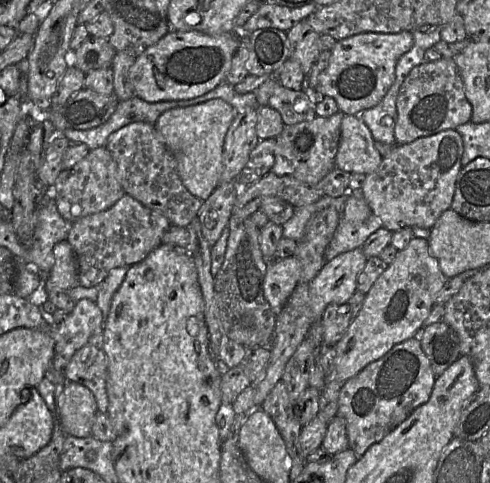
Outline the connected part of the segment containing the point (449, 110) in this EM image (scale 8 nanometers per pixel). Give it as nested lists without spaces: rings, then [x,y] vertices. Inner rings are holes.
[[[441,57],[437,61],[423,62],[414,67],[405,78],[398,93],[395,139],[397,145],[456,129],[471,121],[472,105],[466,98],[460,70],[454,59]]]

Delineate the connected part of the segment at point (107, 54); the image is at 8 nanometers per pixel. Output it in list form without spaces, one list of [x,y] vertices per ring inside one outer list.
[[[89,35],[75,50],[75,66],[85,74],[95,69],[112,68],[115,54],[108,39]]]

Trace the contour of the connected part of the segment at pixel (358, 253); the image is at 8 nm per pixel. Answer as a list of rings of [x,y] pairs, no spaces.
[[[362,247],[337,255],[327,261],[309,282],[312,324],[321,321],[329,304],[347,304],[357,290],[357,279],[367,257]]]

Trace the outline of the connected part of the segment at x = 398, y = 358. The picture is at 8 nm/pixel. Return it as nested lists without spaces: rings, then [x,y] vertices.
[[[418,337],[410,338],[393,346],[381,358],[371,362],[357,375],[347,380],[340,390],[337,415],[344,418],[346,422],[349,448],[358,458],[362,457],[370,446],[381,441],[406,420],[417,407],[429,400],[435,380],[436,375]]]

